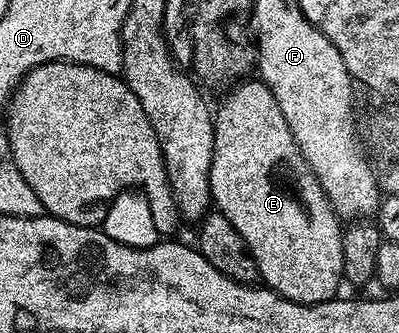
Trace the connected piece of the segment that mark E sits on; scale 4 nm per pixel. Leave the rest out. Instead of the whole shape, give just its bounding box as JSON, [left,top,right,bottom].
[209,81,343,303]

